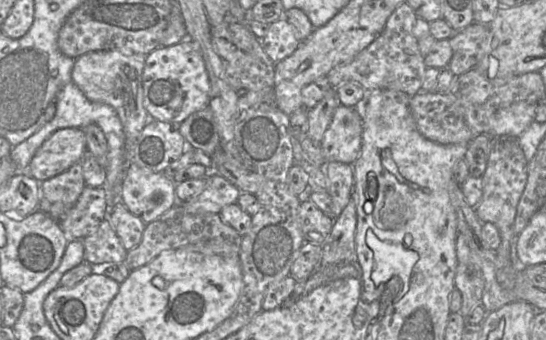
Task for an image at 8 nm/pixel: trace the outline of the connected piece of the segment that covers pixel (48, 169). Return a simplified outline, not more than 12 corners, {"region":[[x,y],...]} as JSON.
{"region":[[59,129],[26,172],[43,182],[81,162],[83,129]]}

